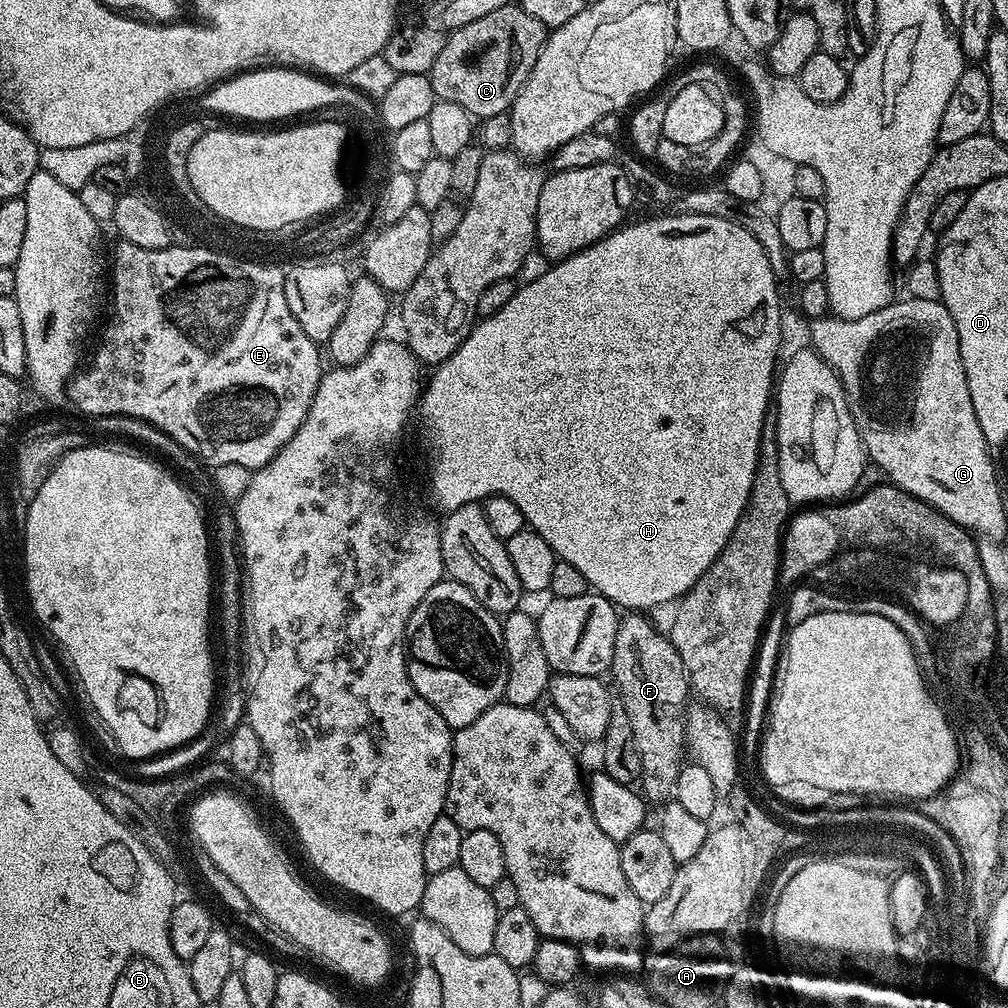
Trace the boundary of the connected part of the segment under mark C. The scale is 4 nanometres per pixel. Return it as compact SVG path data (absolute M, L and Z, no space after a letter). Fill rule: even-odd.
M509 2L483 18L470 22L470 26L453 27L451 31L447 33L446 46L442 46L430 73L437 100L454 102L474 118L508 112L512 101L520 93L521 86L528 80L530 70L534 70L534 62L538 62L538 54L546 39L544 24L531 14L526 14L526 10L522 10L519 3Z

